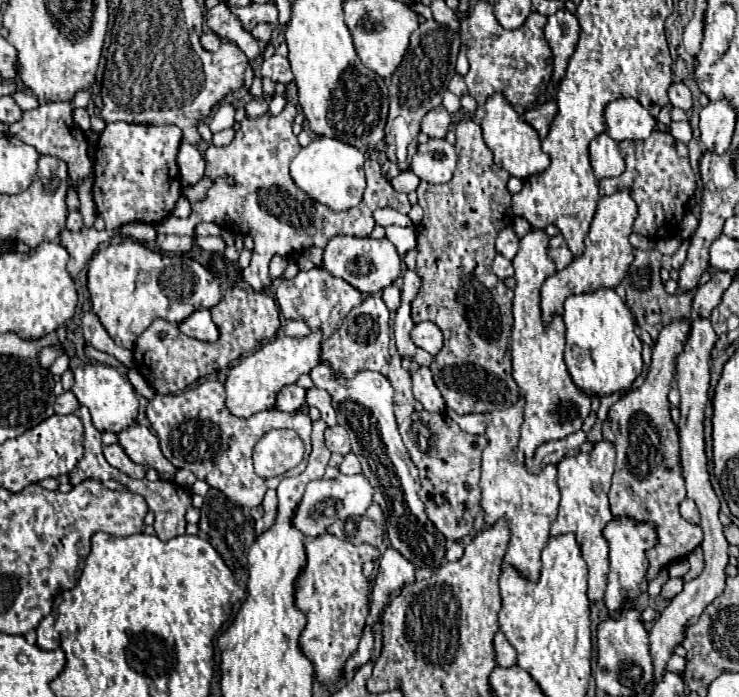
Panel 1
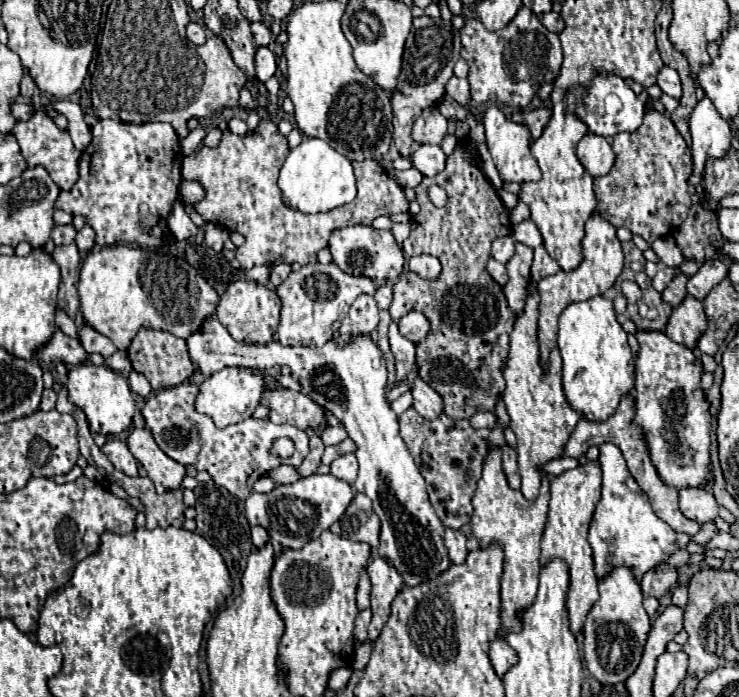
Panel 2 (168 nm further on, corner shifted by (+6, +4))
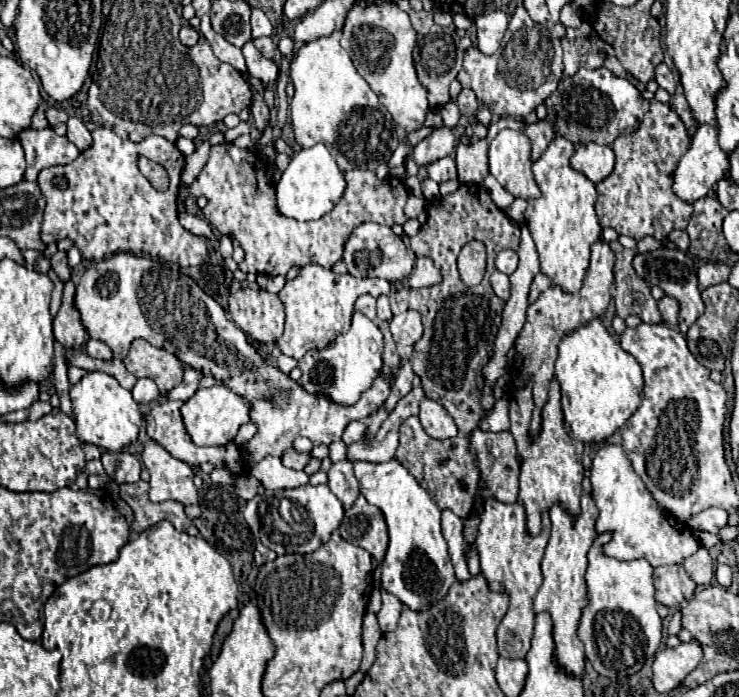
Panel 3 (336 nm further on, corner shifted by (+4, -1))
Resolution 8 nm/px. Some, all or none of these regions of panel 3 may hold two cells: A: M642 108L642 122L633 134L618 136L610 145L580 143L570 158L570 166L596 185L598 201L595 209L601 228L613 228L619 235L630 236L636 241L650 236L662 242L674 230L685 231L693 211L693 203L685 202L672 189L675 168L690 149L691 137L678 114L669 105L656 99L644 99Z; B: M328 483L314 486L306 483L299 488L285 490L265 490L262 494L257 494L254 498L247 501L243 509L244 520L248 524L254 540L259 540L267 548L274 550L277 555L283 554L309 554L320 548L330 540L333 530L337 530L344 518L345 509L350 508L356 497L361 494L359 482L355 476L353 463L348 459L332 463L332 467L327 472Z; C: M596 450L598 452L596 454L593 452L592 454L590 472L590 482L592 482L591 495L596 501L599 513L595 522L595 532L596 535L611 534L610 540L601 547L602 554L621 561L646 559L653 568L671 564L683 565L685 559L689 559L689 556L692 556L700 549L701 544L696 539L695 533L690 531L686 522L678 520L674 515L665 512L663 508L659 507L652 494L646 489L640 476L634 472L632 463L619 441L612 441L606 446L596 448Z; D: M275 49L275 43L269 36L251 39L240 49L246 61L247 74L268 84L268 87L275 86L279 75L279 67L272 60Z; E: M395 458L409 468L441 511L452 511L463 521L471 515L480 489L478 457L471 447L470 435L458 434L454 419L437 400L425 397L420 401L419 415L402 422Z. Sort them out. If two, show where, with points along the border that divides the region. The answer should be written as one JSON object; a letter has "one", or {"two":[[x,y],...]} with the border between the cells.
{"A":{"two":[[609,145],[615,157],[613,168],[608,175],[594,184]]},"B":{"two":[[327,484],[336,496],[345,508]]},"C":"one","D":{"two":[[250,41],[262,54],[271,59]]},"E":{"two":[[419,415],[419,422],[429,435],[438,439],[457,435]]}}

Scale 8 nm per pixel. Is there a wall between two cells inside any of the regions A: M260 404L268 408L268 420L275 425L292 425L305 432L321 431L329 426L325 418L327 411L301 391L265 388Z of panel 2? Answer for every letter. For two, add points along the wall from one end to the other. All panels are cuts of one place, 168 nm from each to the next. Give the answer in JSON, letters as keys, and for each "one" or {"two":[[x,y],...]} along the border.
{"A":"one"}

